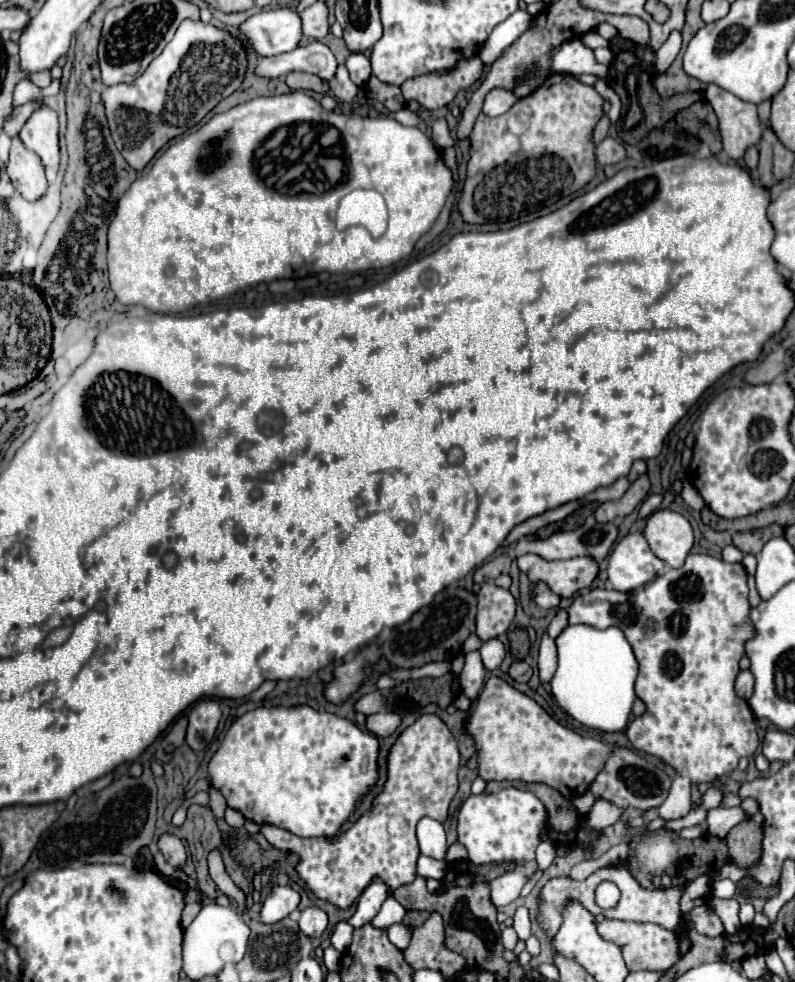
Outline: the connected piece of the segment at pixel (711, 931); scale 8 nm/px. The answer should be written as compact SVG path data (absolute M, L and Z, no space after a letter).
M695 906L691 912L685 914L685 920L695 926L695 930L703 936L721 936L725 932L721 918L713 912L711 906Z

